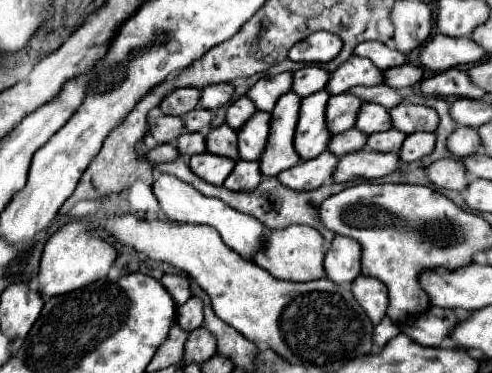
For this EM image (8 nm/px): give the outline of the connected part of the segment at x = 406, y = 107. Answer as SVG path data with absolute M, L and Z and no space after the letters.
M399 104L389 110L393 126L405 134L413 132L435 132L439 126L439 114L429 106L415 104Z

